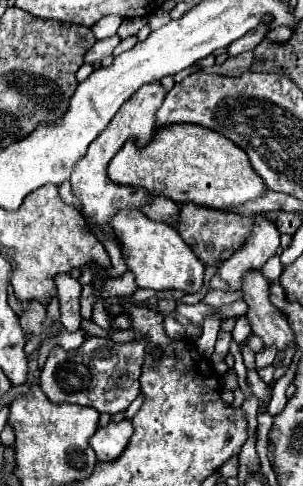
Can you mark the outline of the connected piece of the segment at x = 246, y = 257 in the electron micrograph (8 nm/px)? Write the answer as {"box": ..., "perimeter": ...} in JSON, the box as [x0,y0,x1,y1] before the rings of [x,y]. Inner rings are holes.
{"box":[218,216,280,290],"perimeter":[[[260,216],[256,218],[244,246],[222,264],[218,274],[232,286],[232,290],[240,290],[242,274],[248,270],[262,268],[270,256],[278,254],[278,248],[280,232],[276,230],[276,224],[270,218]]]}

